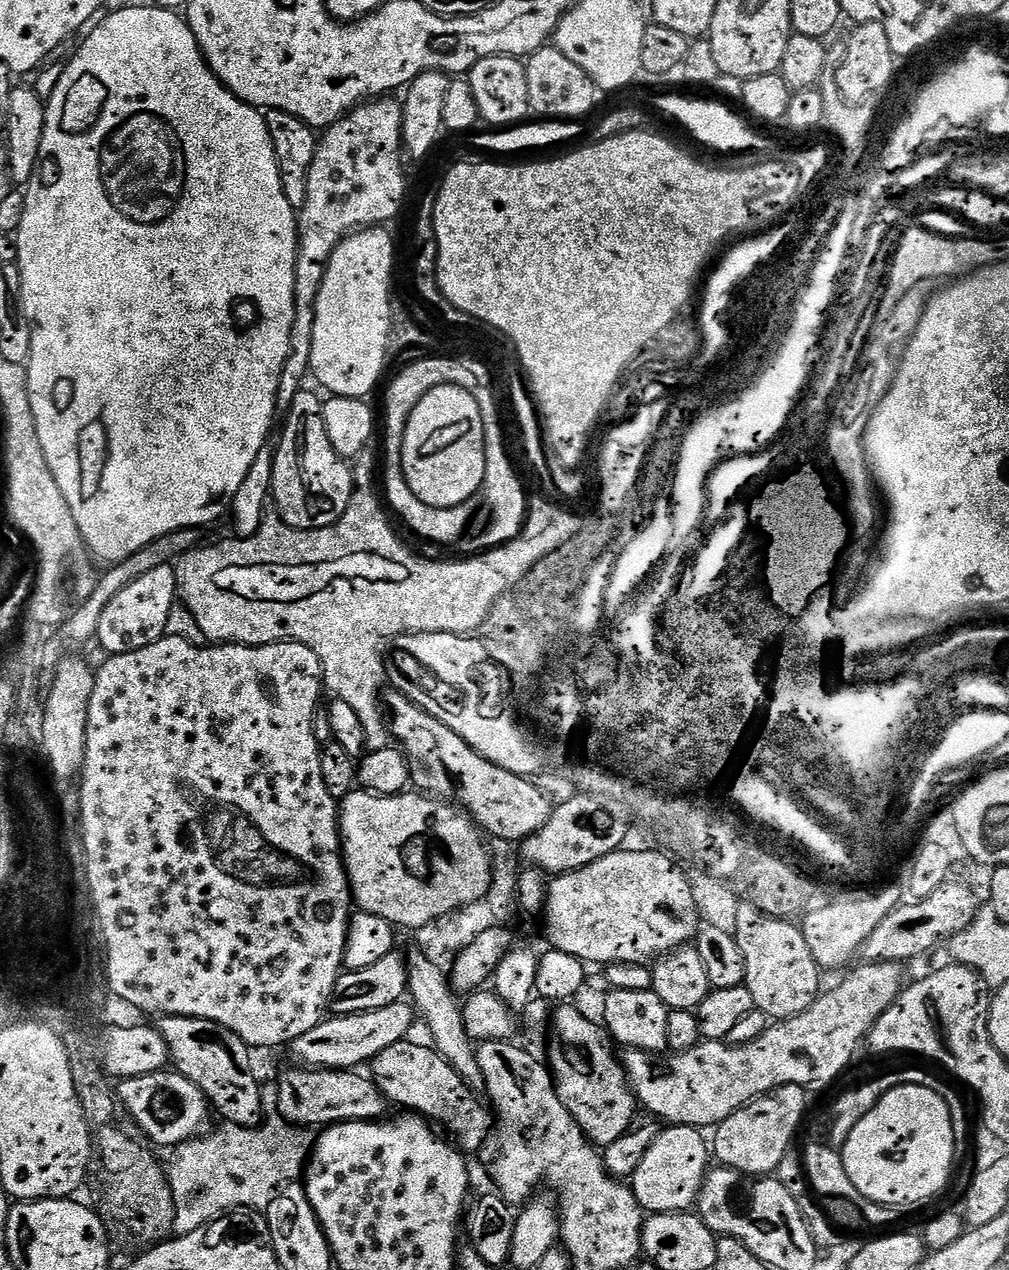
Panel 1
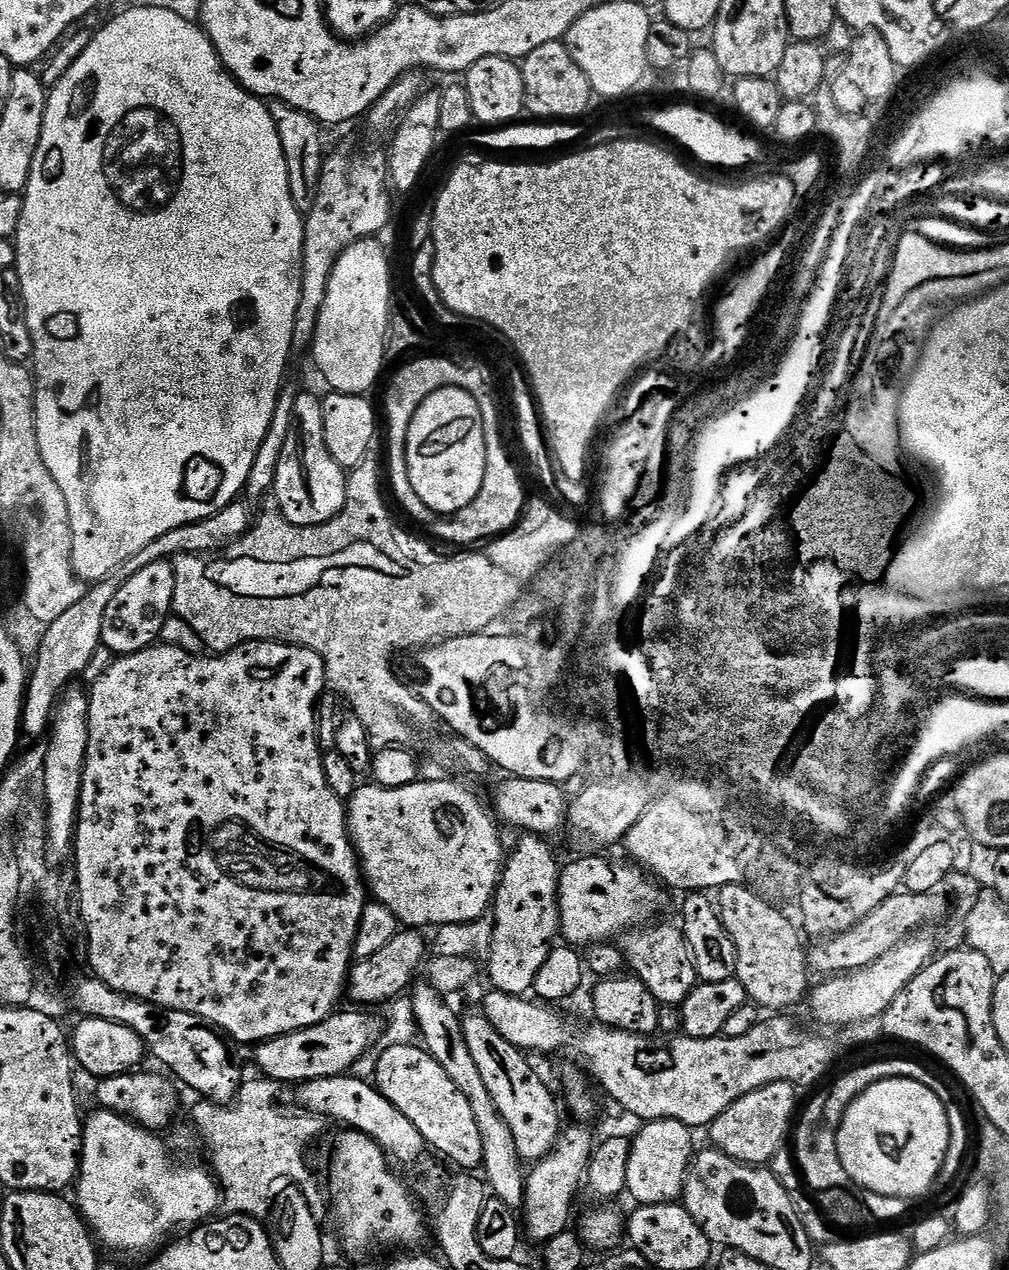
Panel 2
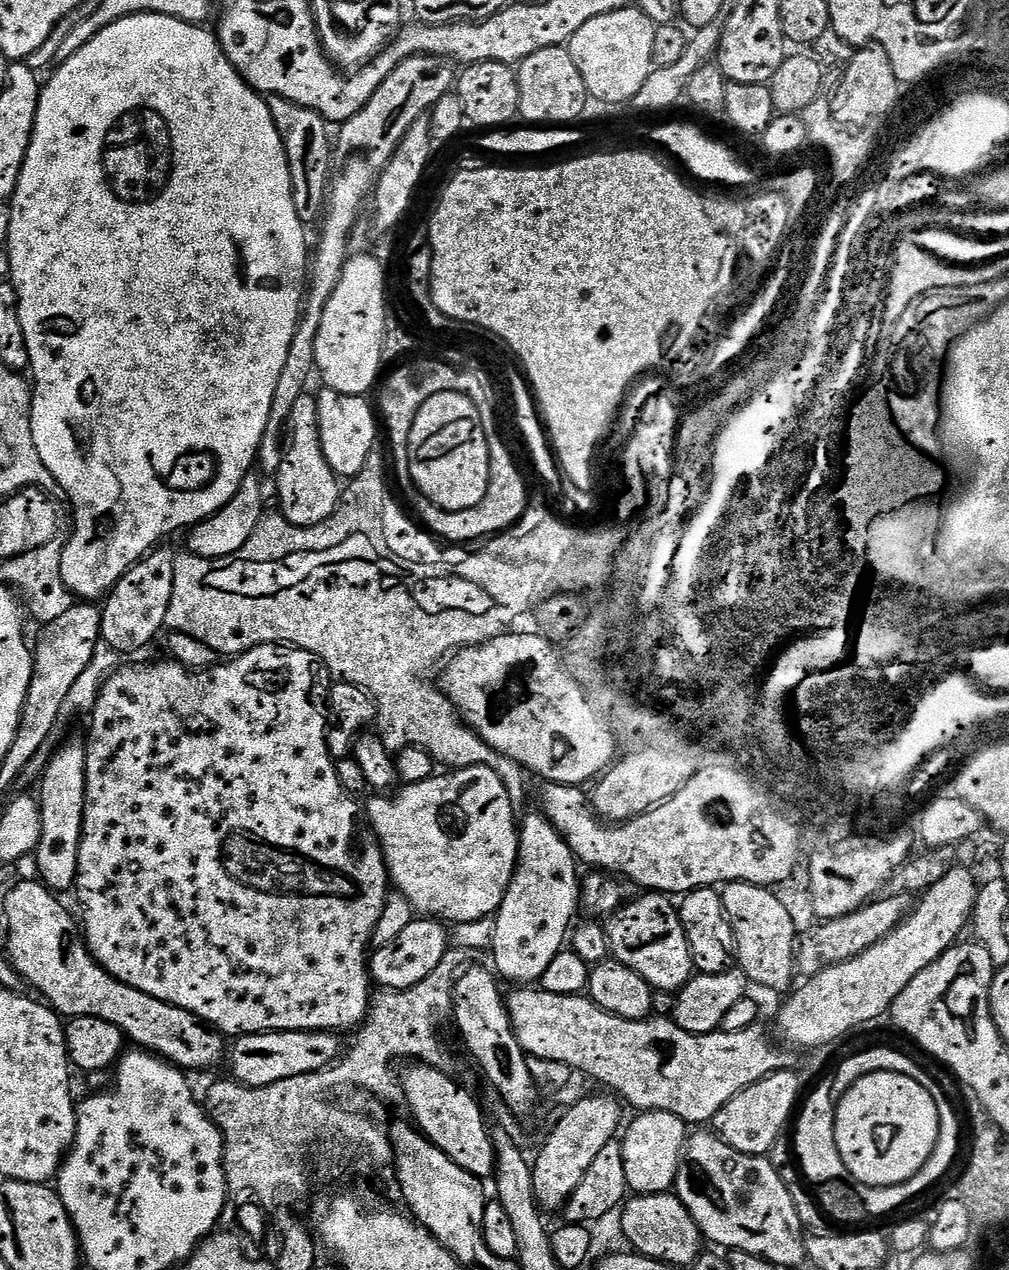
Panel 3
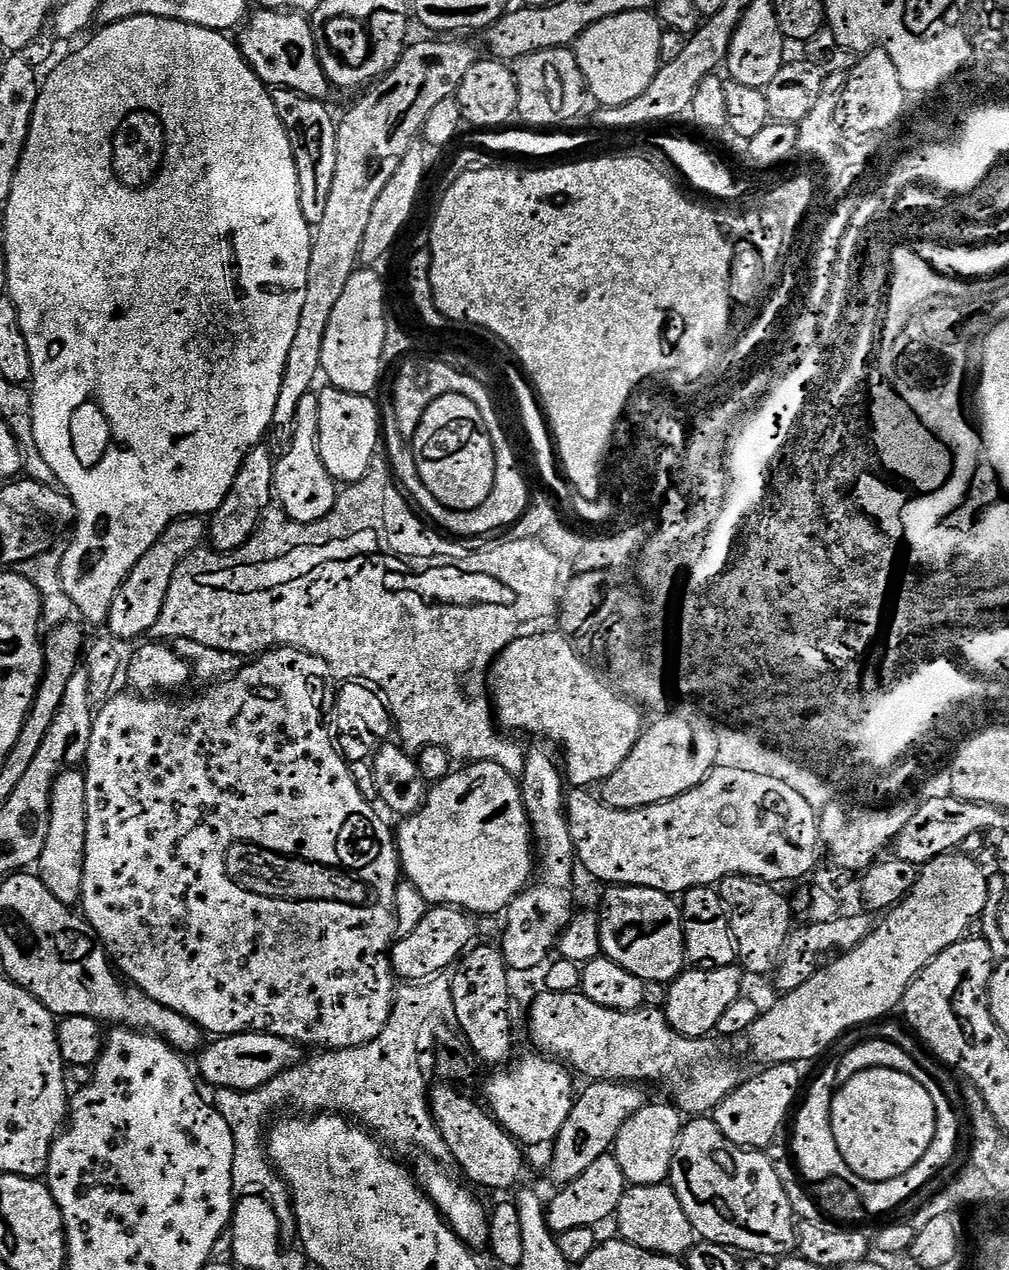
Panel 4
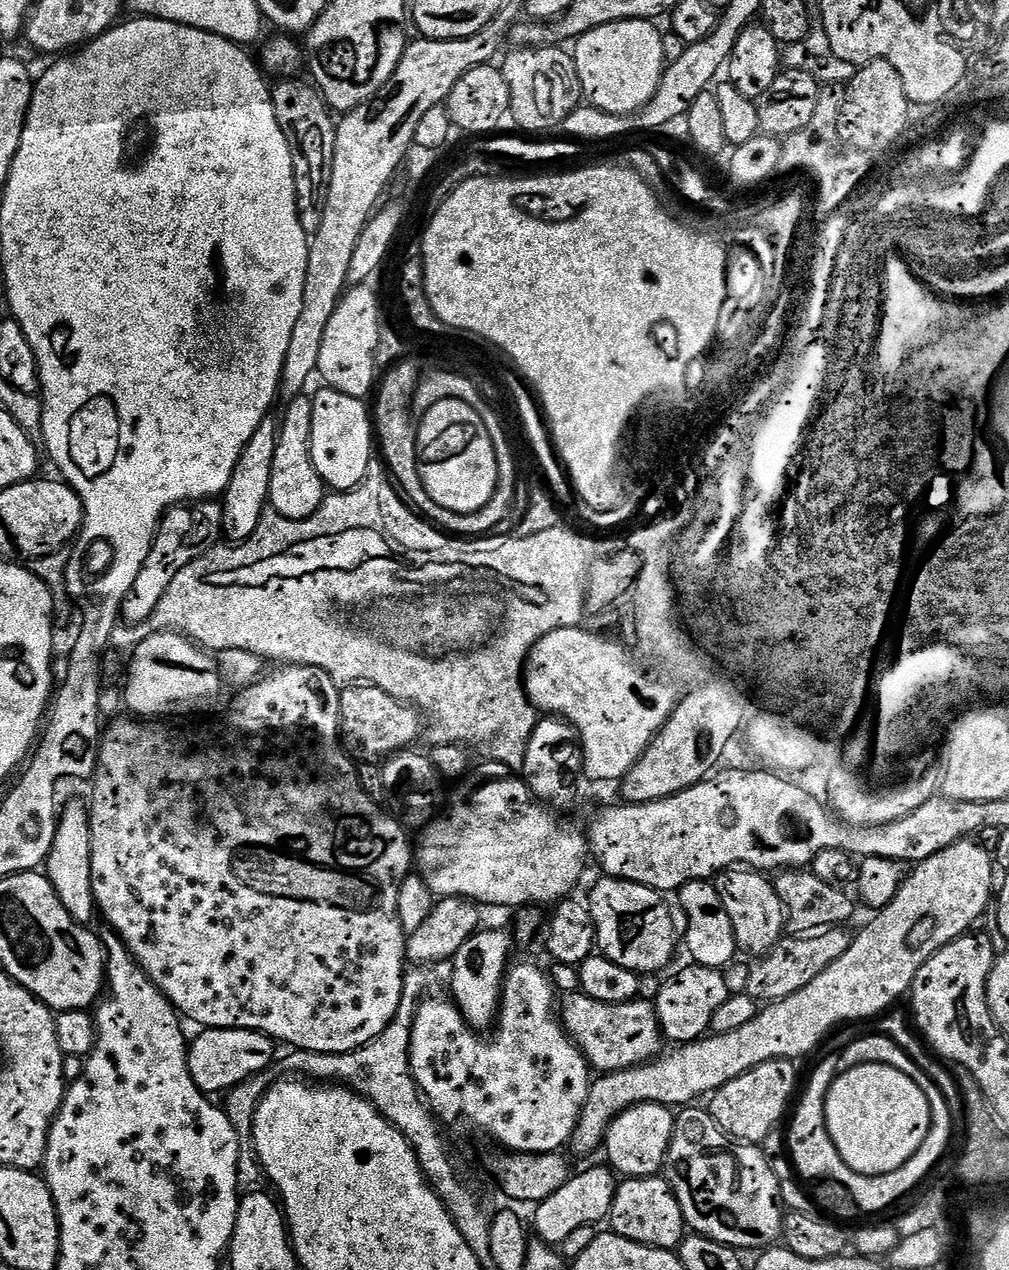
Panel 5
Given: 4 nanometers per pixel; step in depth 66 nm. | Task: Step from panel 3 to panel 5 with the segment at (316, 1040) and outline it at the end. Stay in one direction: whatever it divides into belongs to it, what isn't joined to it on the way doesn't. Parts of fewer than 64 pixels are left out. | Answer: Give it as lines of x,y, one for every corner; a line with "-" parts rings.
210,1028
199,1034
201,1036
196,1041
193,1039
188,1046
188,1069
196,1085
205,1094
227,1093
244,1080
251,1080
259,1072
268,1072
271,1069
274,1041
272,1037
266,1036
262,1032
251,1032
245,1028

